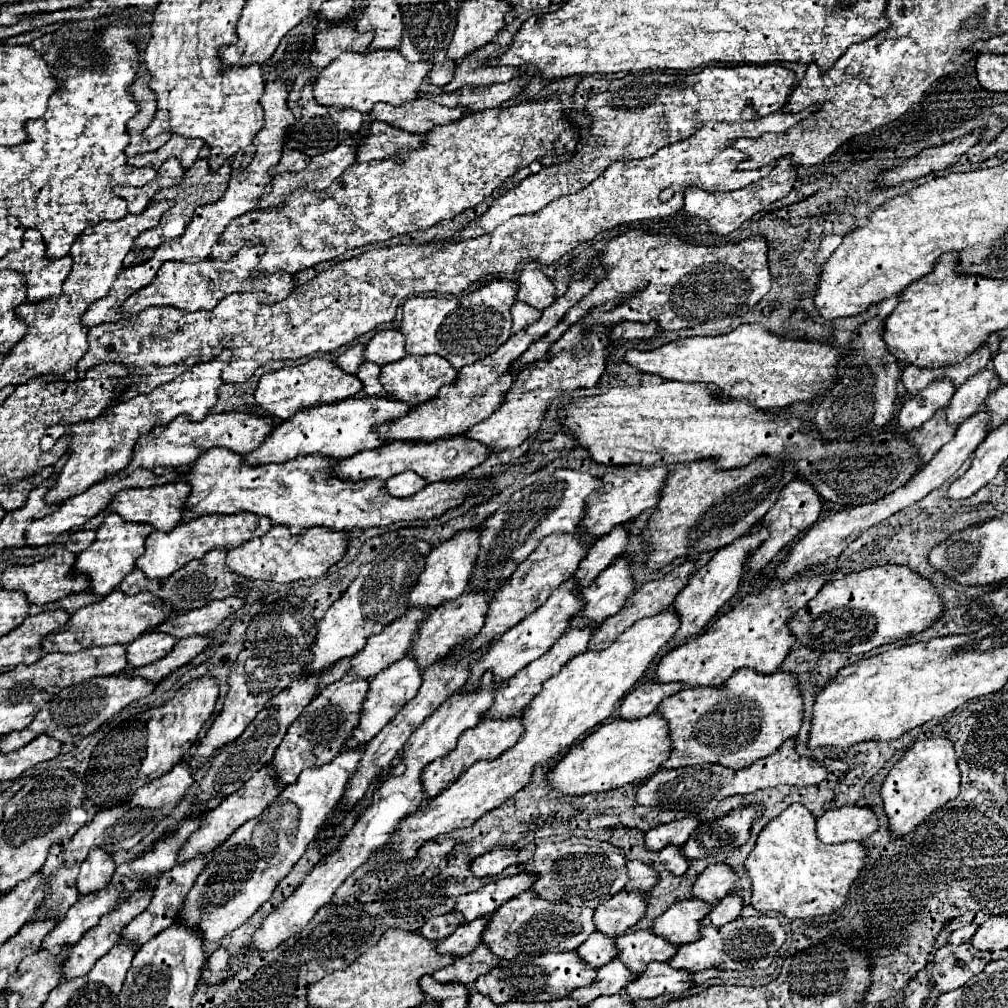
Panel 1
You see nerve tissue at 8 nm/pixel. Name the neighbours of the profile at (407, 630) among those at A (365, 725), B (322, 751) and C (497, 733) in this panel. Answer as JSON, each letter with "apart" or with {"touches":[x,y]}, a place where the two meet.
{"A":{"touches":[388,667]},"B":{"touches":[359,676]},"C":"apart"}

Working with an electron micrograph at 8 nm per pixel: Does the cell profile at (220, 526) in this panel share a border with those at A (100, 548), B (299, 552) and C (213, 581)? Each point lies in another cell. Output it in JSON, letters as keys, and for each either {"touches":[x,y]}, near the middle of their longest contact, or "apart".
{"A":{"touches":[144,547]},"B":{"touches":[252,538]},"C":{"touches":[178,568]}}

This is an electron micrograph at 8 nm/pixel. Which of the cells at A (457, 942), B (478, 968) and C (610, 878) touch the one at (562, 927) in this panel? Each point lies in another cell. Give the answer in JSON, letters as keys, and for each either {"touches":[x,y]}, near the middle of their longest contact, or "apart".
{"A":{"touches":[486,928]},"B":{"touches":[492,950]},"C":{"touches":[561,901]}}

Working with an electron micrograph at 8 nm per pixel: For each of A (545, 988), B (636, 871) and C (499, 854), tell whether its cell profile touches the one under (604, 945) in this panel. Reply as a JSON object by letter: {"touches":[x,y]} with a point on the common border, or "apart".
{"A":{"touches":[585,962]},"B":"apart","C":"apart"}

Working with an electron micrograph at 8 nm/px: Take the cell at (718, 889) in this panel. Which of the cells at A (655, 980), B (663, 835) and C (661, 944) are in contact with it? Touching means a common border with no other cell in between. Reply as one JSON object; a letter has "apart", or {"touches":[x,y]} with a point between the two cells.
{"A":"apart","B":"apart","C":"apart"}

